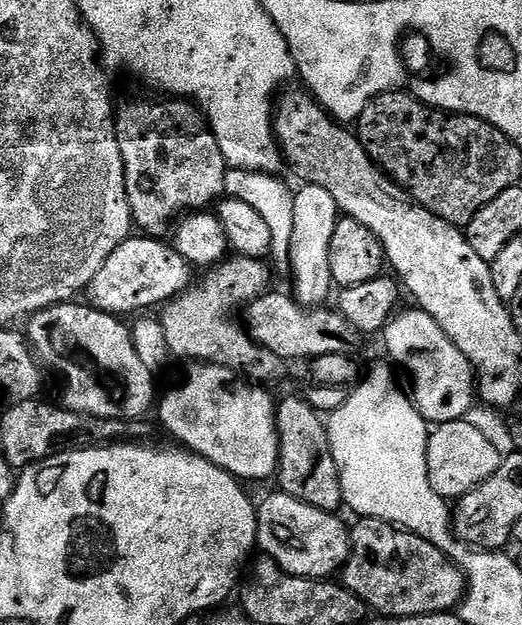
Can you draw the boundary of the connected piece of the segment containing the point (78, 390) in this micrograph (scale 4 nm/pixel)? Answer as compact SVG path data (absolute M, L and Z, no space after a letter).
M67 302L42 308L25 321L33 355L47 369L50 367L54 372L62 372L62 388L66 393L61 403L69 412L101 420L145 417L155 399L156 376L148 370L148 366L144 366L144 362L140 362L140 354L136 354L136 346L132 346L130 328L122 325L123 321L117 315L78 303Z

